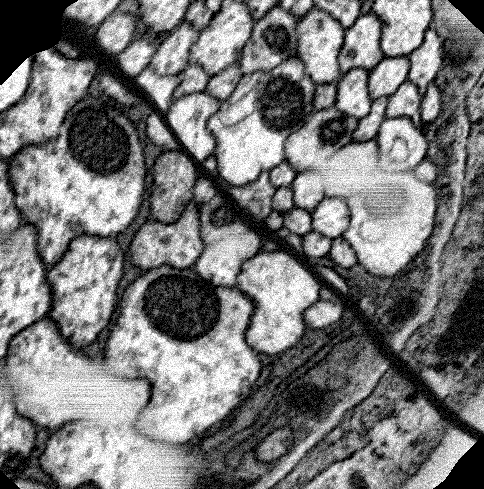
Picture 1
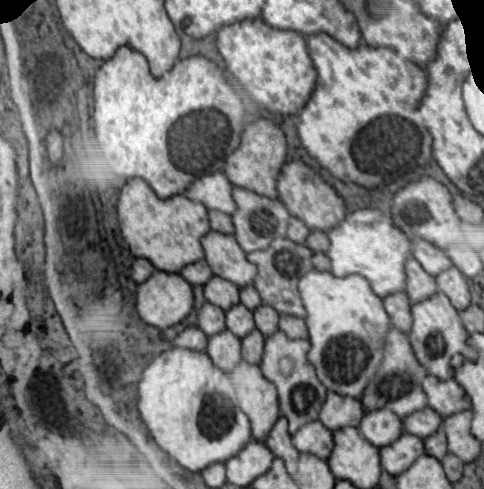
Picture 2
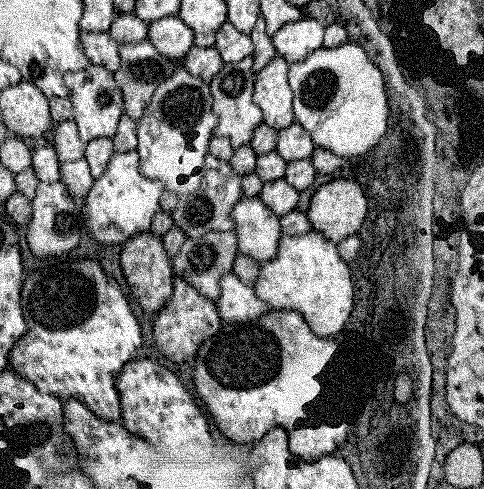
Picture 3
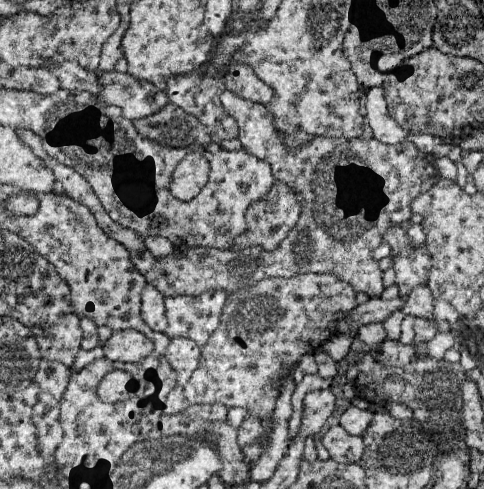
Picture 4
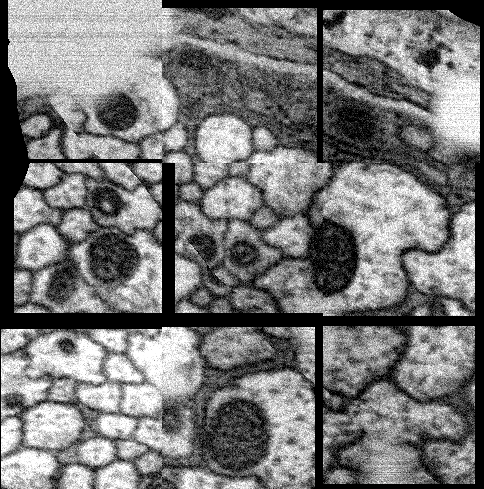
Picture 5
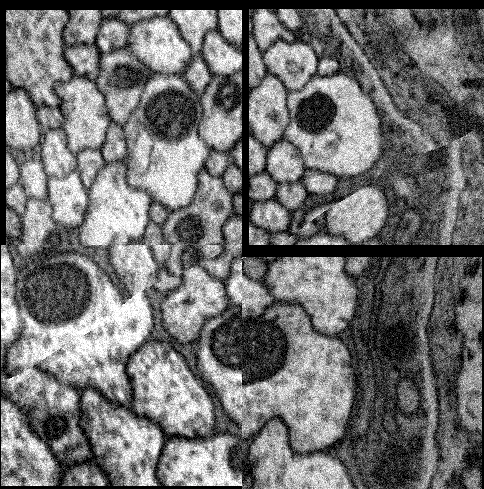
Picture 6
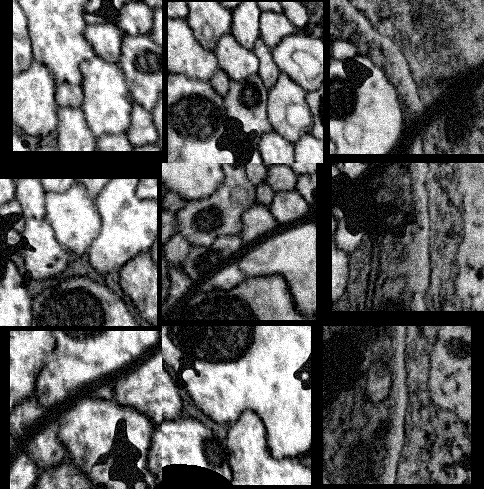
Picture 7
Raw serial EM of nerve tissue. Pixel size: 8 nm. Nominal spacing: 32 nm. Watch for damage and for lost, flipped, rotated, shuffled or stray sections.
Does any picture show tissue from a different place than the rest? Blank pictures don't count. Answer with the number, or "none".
4

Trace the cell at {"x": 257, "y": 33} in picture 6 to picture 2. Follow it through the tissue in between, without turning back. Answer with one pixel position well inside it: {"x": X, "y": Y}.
{"x": 275, "y": 482}

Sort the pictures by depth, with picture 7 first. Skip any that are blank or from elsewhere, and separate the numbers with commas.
7, 1, 6, 5, 3, 2

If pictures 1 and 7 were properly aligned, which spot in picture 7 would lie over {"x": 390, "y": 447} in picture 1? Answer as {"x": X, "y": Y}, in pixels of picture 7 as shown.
{"x": 481, "y": 291}

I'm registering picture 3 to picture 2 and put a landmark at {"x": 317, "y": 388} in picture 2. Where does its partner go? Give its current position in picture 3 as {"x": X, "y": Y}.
{"x": 217, "y": 89}

